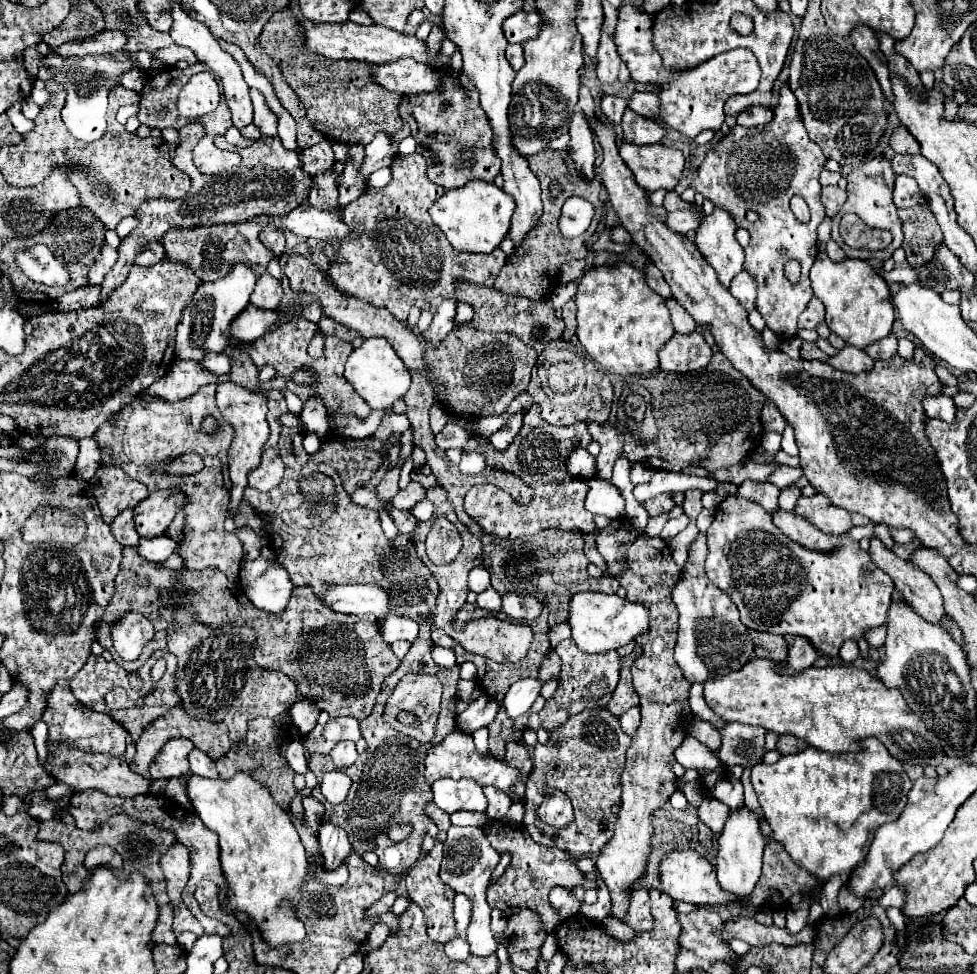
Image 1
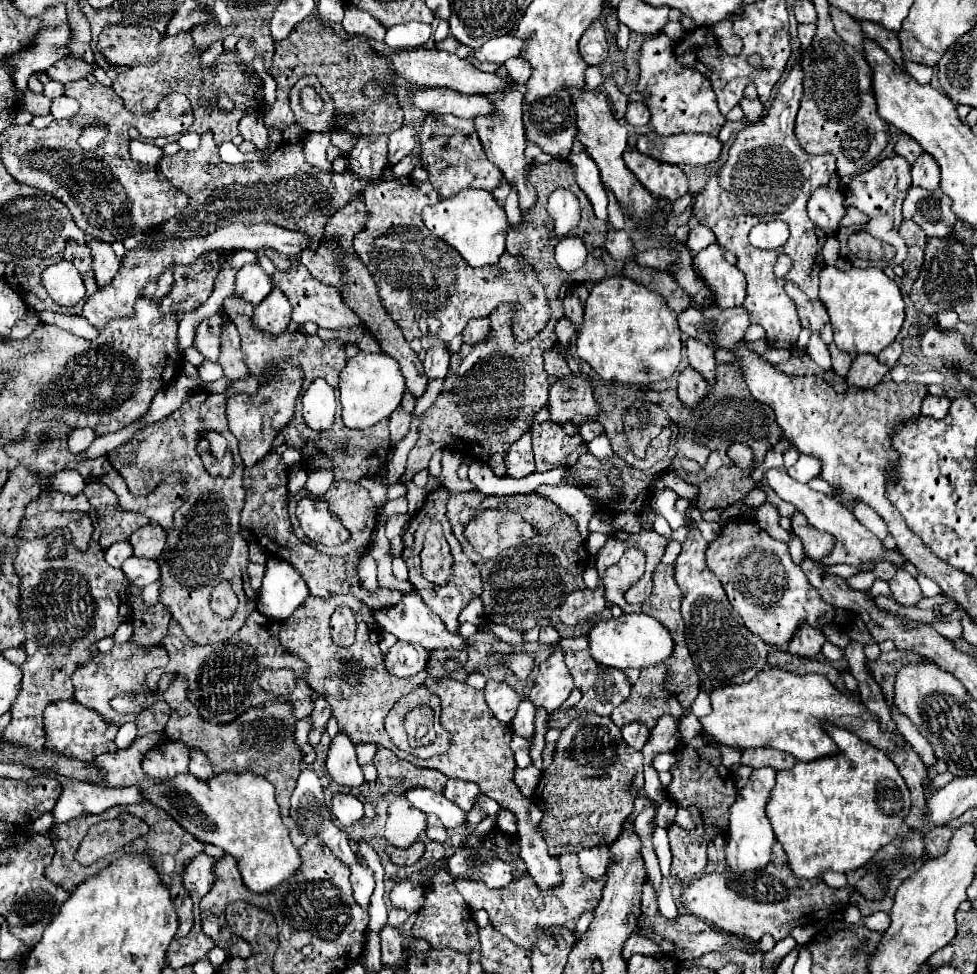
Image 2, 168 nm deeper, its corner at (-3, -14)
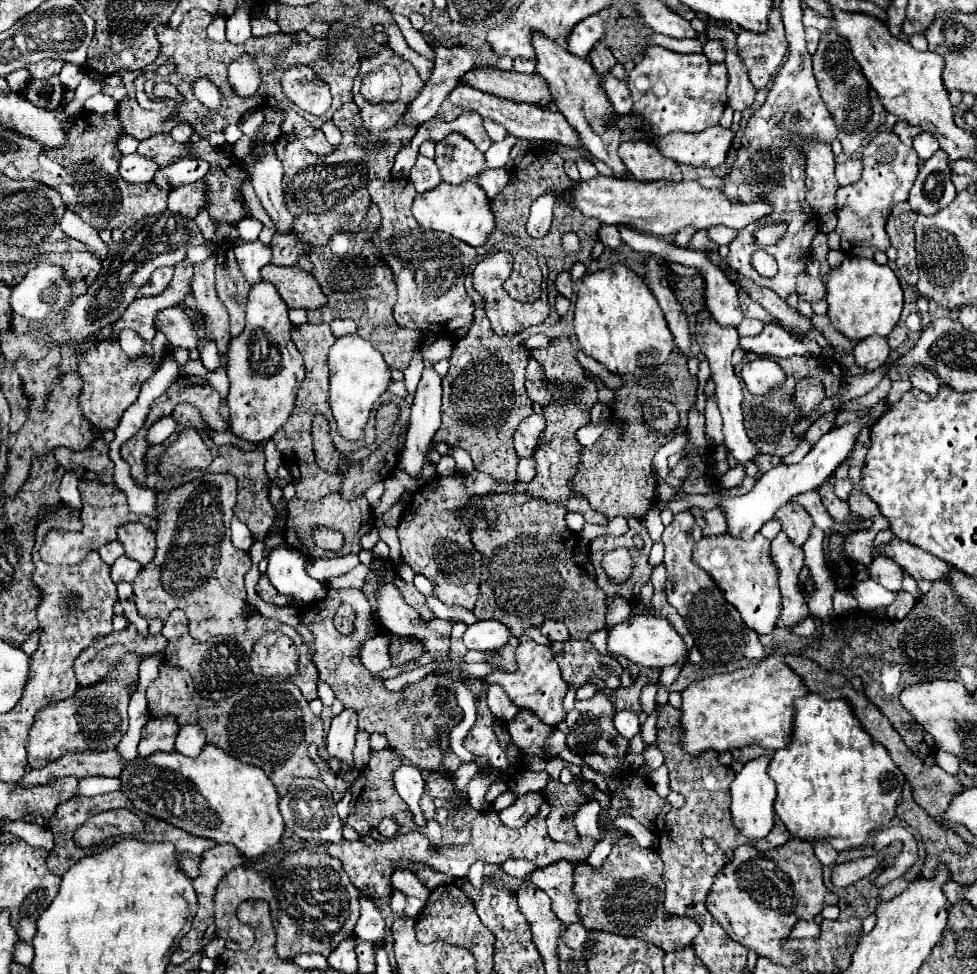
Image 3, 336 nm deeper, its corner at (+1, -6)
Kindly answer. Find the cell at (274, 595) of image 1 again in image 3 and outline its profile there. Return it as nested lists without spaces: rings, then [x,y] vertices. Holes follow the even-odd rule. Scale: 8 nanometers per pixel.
[[[289,545],[273,549],[269,555],[267,577],[279,593],[293,595],[303,603],[315,603],[327,595],[327,585],[315,581],[305,573],[305,557],[301,551]]]

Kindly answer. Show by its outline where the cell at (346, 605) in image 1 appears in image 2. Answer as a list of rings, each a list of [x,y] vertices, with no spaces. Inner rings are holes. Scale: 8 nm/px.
[[[411,593],[411,595],[405,595],[401,599],[401,603],[397,605],[387,605],[387,607],[381,607],[381,609],[375,609],[373,611],[373,621],[393,633],[397,639],[401,641],[407,641],[407,643],[417,643],[417,645],[423,645],[425,649],[445,649],[445,647],[455,647],[455,649],[463,649],[463,639],[459,635],[449,635],[449,631],[445,631],[445,625],[441,623],[441,619],[437,619],[429,607],[423,603],[423,599],[417,595],[417,593]]]

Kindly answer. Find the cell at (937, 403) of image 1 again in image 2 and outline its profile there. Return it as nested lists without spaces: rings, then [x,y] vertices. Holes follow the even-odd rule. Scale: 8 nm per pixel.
[[[929,395],[925,397],[925,403],[921,405],[921,413],[933,419],[943,419],[949,413],[949,407],[951,407],[951,401],[947,397]]]

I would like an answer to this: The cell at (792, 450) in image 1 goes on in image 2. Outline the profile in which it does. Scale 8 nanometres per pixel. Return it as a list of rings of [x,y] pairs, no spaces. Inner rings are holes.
[[[801,455],[797,459],[797,463],[793,467],[789,467],[789,475],[799,483],[807,483],[809,479],[817,477],[819,473],[821,473],[821,463],[817,463],[817,459],[813,459],[809,455]]]

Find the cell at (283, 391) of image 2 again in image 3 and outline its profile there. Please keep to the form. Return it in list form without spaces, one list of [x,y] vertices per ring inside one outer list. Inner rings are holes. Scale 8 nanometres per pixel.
[[[259,281],[251,285],[245,307],[245,329],[231,339],[227,349],[231,431],[251,443],[267,441],[281,429],[293,411],[297,391],[305,379],[305,365],[291,341],[291,323],[283,303],[271,283]]]

